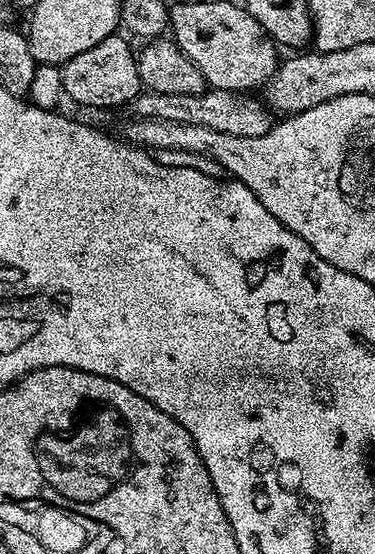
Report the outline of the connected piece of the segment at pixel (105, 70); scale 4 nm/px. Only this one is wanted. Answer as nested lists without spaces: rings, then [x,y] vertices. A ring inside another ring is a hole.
[[[121,33],[108,35],[99,45],[91,45],[84,53],[75,53],[61,67],[63,89],[66,96],[74,99],[81,107],[121,107],[132,104],[133,98],[140,95],[143,88],[135,47],[121,36]]]

